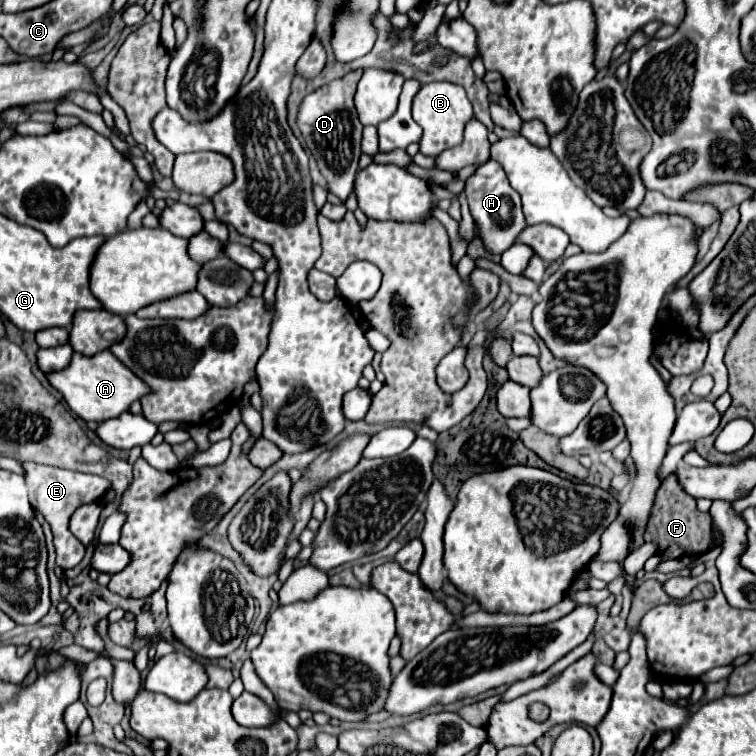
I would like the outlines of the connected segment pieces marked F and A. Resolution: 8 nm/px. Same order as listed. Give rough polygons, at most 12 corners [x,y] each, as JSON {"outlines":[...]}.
{"outlines":[[[666,476],[644,540],[664,560],[716,548],[712,516]],[[110,350],[74,354],[48,380],[86,422],[152,394]]]}

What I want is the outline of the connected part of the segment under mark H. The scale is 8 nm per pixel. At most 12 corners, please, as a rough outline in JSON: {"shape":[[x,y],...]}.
{"shape":[[496,160],[464,182],[482,242],[502,254],[526,228]]}

